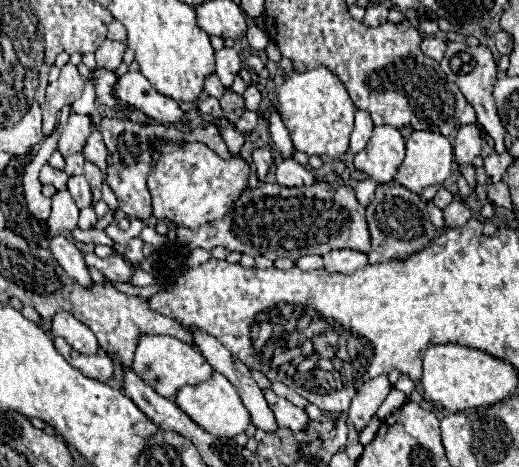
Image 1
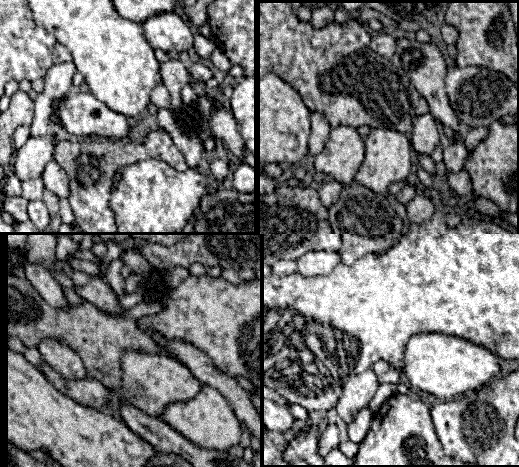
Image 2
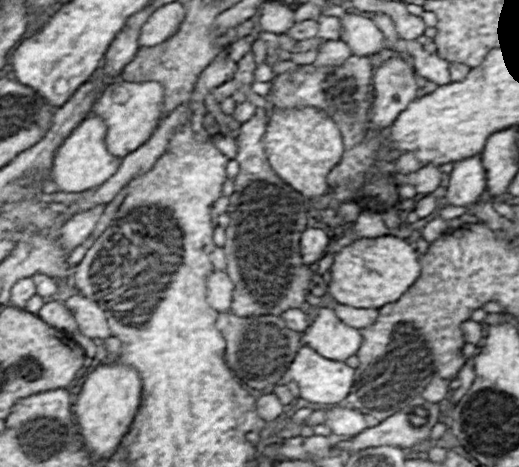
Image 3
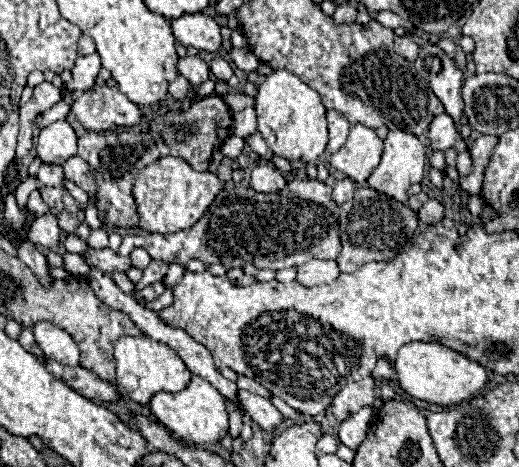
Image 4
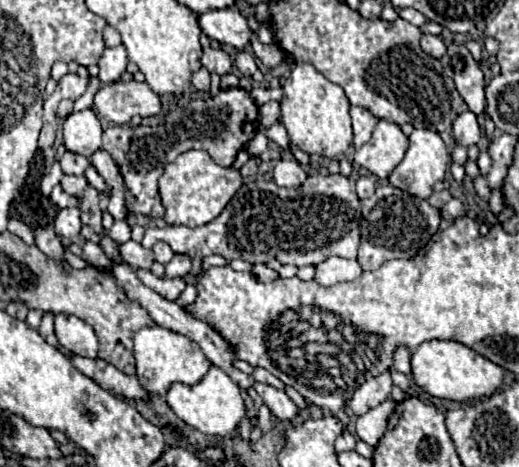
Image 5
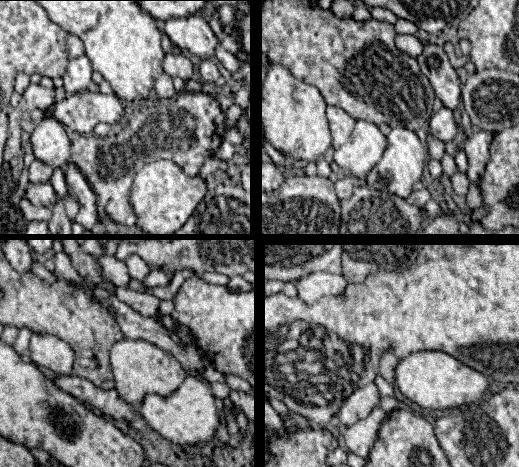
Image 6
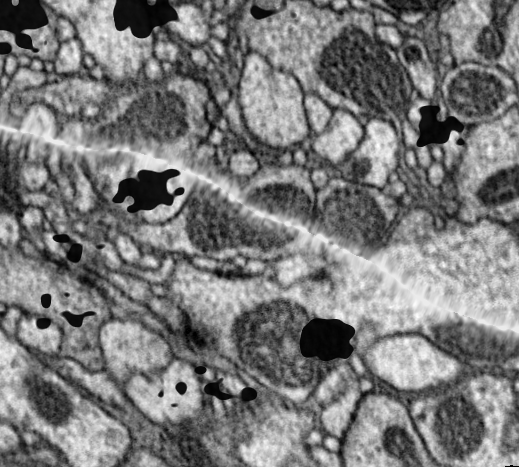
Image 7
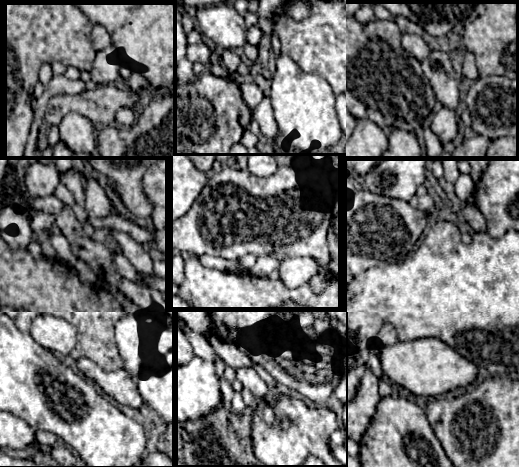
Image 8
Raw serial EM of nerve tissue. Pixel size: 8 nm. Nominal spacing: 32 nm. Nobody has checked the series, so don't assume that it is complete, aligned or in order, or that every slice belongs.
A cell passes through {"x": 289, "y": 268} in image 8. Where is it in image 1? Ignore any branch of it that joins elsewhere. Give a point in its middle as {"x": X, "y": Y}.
{"x": 345, "y": 261}

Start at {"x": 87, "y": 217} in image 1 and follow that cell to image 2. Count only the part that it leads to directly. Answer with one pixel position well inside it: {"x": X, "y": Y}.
{"x": 66, "y": 245}

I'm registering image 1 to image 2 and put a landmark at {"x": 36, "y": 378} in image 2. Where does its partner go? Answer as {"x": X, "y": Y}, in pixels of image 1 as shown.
{"x": 47, "y": 347}

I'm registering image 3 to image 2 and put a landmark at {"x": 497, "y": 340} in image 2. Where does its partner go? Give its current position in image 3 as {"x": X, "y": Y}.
{"x": 124, "y": 462}

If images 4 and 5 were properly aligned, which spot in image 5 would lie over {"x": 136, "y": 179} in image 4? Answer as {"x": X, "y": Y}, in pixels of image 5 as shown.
{"x": 159, "y": 172}

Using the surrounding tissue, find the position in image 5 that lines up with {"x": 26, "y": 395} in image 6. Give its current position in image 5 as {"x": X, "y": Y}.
{"x": 49, "y": 377}

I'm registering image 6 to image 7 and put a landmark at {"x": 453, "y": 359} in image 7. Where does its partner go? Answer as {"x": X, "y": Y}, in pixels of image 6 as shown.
{"x": 476, "y": 374}

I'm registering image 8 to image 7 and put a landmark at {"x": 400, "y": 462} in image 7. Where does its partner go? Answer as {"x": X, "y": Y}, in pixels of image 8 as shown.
{"x": 417, "y": 466}

